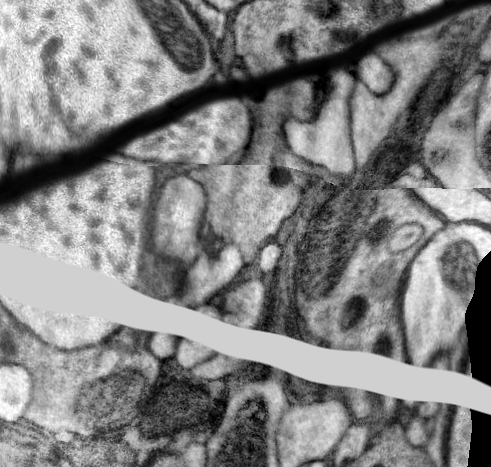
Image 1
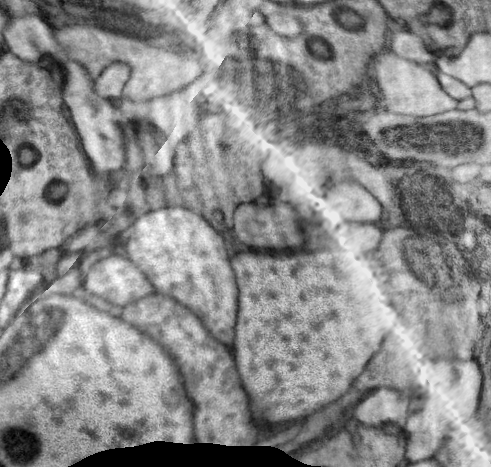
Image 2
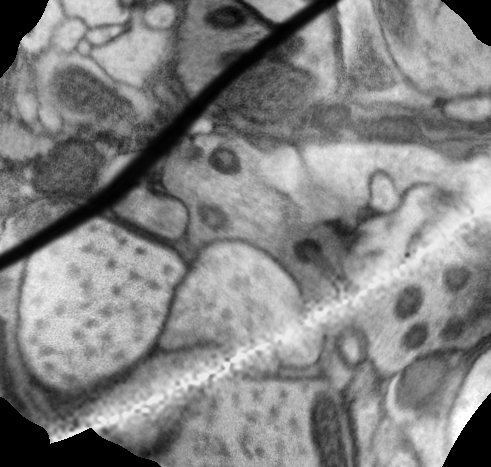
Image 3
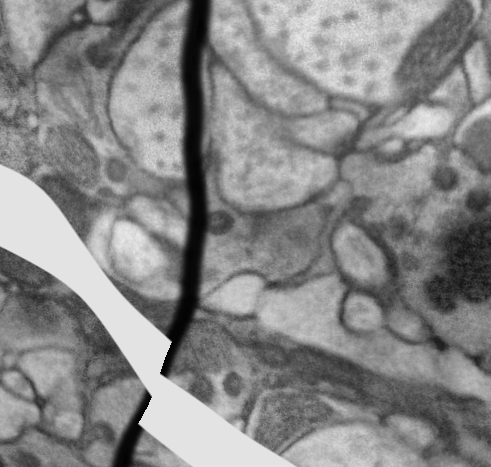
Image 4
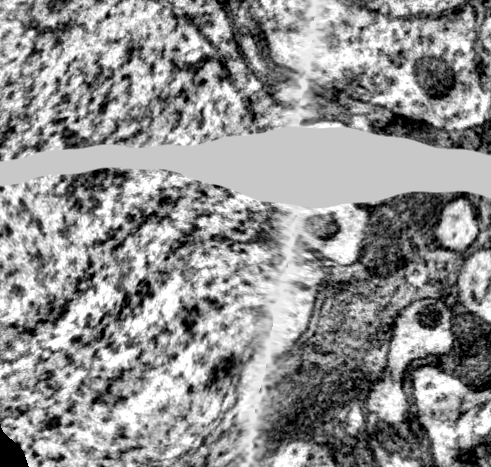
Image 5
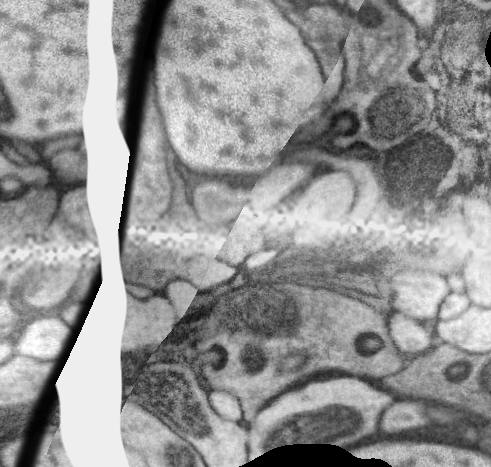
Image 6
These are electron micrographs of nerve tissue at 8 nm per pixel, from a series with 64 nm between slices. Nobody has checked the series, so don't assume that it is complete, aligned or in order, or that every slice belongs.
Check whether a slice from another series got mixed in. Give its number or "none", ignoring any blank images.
5

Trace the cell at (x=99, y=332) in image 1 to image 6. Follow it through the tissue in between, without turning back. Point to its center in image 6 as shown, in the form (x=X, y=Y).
(x=239, y=90)

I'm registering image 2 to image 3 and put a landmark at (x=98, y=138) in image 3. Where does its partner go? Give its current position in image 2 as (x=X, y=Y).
(x=412, y=165)

